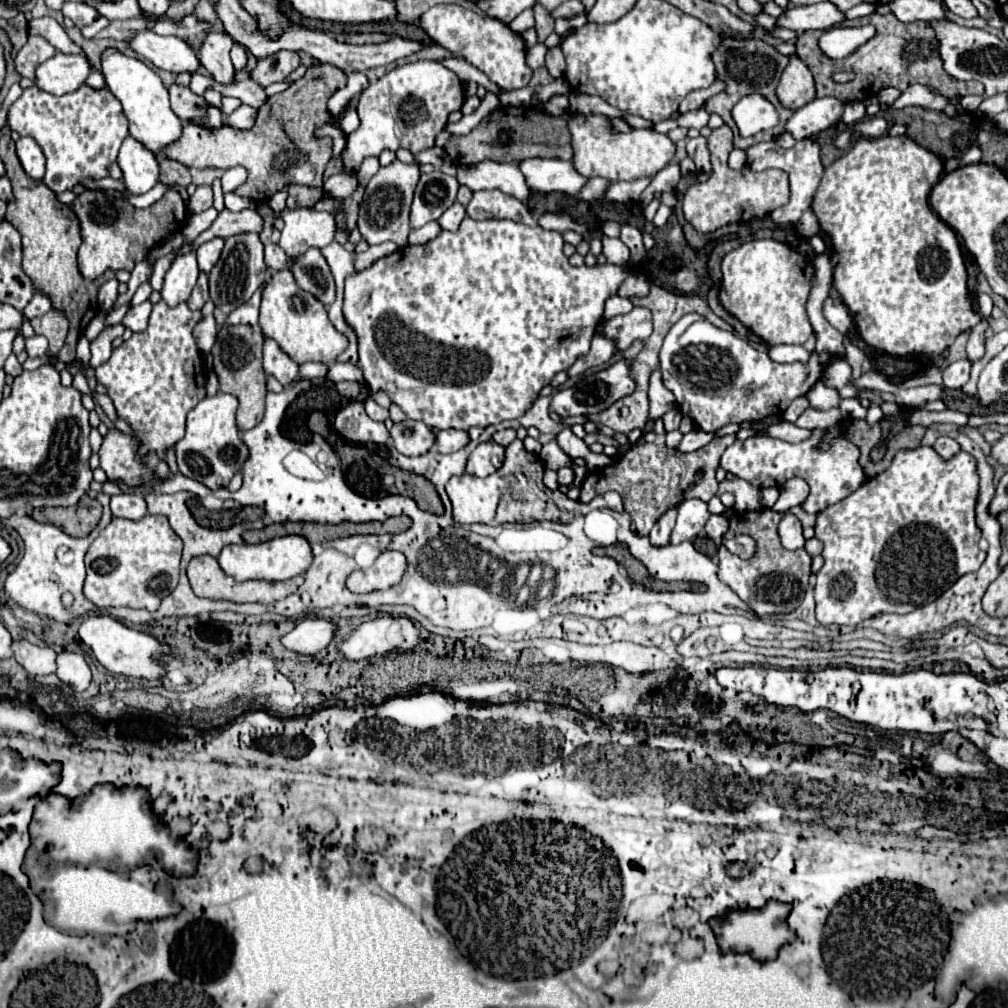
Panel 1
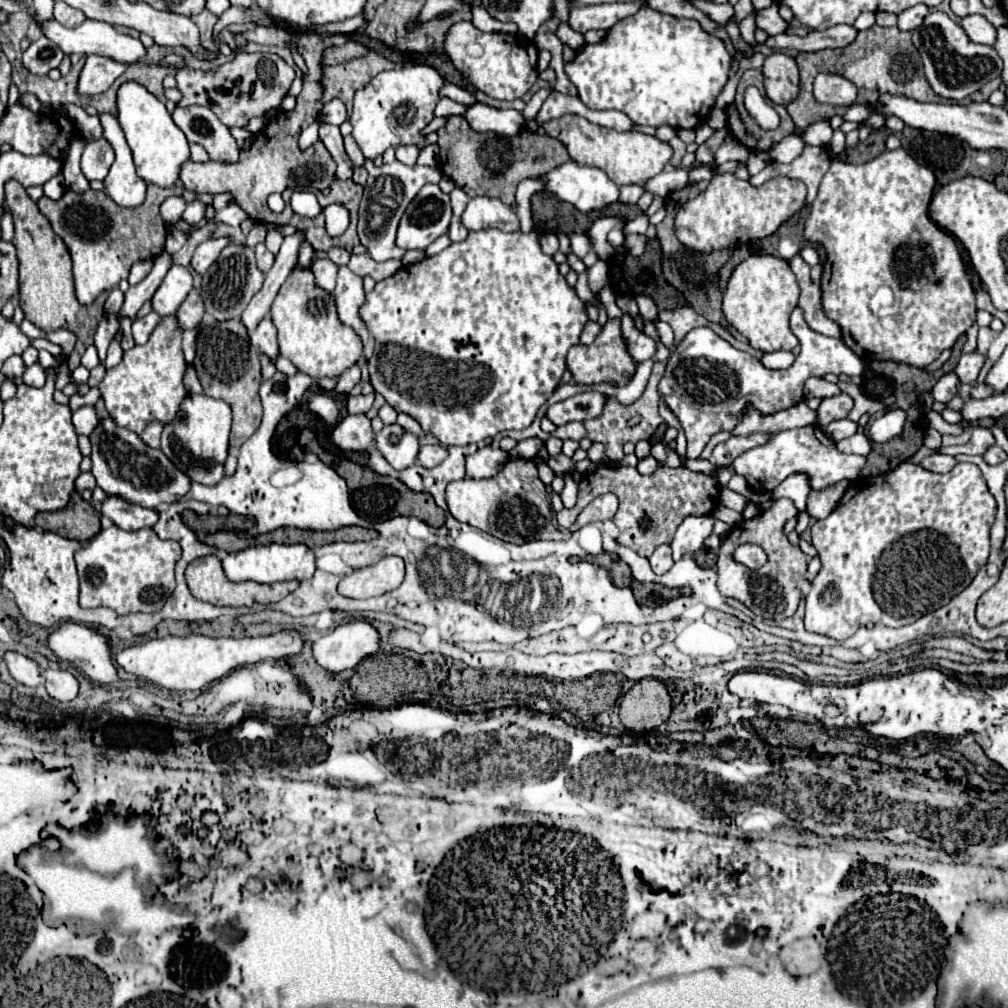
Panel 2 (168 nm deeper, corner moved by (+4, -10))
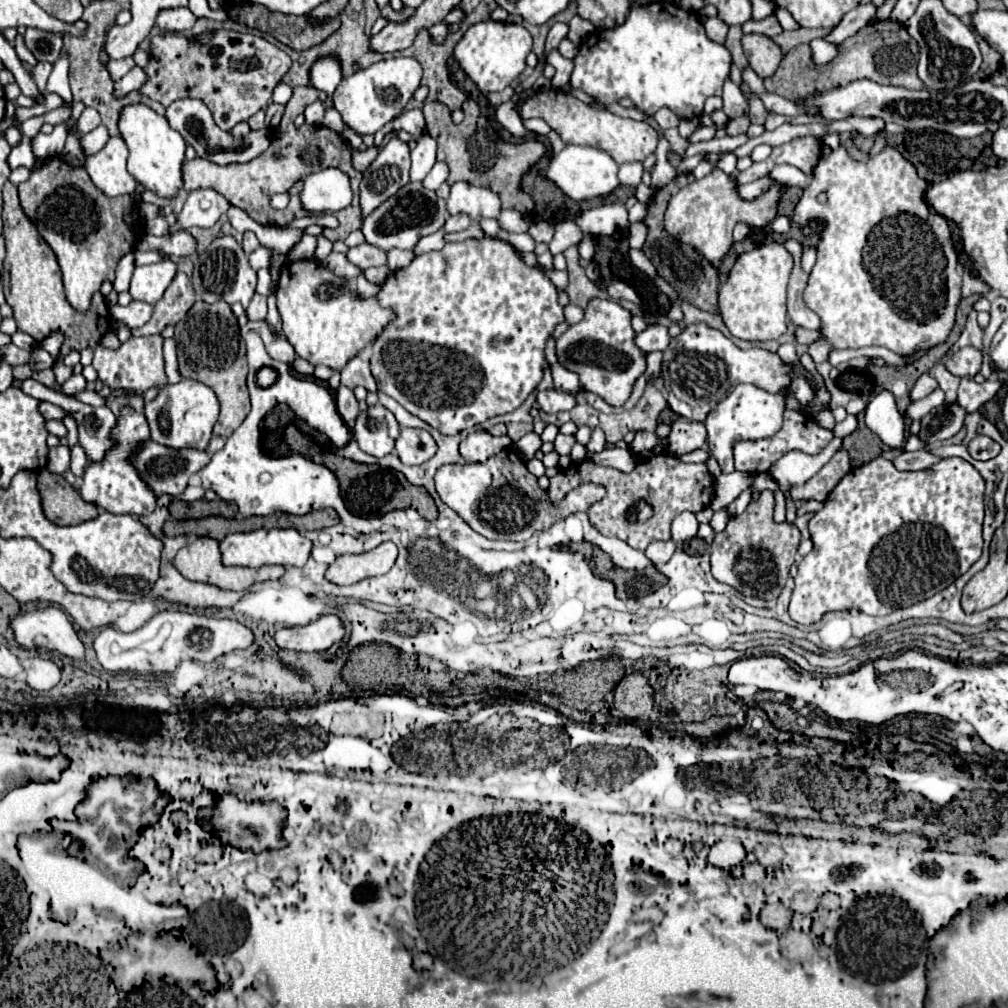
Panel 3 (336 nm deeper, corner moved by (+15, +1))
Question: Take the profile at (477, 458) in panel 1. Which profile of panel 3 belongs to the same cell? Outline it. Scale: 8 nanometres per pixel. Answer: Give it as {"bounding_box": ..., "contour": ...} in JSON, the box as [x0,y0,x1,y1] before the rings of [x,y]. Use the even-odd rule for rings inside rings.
{"bounding_box":[460,431,510,463],"contour":[[[472,431],[460,443],[460,455],[466,463],[480,463],[510,447],[510,437],[494,437],[488,431]]]}

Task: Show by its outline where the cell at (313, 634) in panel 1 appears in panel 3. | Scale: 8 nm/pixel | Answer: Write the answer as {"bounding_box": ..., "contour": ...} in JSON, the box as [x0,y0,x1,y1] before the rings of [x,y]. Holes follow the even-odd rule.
{"bounding_box":[94,611,254,673],"contour":[[[160,611],[146,625],[132,633],[122,633],[112,627],[102,629],[94,639],[94,649],[100,665],[108,671],[172,673],[182,659],[212,663],[230,651],[250,647],[252,643],[254,633],[238,621],[212,619],[182,611]]]}

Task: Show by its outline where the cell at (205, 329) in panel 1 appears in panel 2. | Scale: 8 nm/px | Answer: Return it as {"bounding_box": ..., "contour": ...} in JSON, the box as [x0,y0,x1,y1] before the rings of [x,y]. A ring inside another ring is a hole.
{"bounding_box":[183,326,201,364],"contour":[[[197,326],[195,330],[185,330],[183,332],[183,352],[185,352],[185,360],[189,364],[193,364],[193,358],[195,358],[195,336],[197,336],[197,330],[201,326]]]}

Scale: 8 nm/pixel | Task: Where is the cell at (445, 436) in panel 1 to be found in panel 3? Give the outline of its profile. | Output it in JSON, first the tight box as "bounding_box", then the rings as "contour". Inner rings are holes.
{"bounding_box":[396,427,436,465],"contour":[[[402,427],[396,439],[396,453],[404,465],[422,465],[436,453],[436,443],[424,429]]]}

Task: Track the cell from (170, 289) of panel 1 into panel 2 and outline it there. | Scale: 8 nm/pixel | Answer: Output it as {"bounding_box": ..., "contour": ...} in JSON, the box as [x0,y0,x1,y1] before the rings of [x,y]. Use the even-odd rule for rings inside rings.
{"bounding_box":[151,264,193,316],"contour":[[[173,264],[169,268],[167,276],[163,278],[163,282],[159,284],[159,288],[155,290],[153,298],[151,298],[153,310],[157,314],[161,314],[161,316],[175,314],[175,310],[179,308],[183,298],[187,298],[191,288],[193,288],[191,272],[187,268],[183,268],[183,266]]]}

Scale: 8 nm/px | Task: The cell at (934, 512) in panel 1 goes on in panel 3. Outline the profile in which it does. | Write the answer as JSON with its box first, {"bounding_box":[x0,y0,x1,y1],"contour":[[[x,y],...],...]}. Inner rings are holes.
{"bounding_box":[790,457,984,625],"contour":[[[876,457],[874,461],[870,461],[858,469],[852,469],[832,489],[832,493],[824,501],[824,507],[820,511],[816,511],[808,523],[808,531],[812,535],[814,549],[798,565],[798,573],[794,579],[796,587],[792,591],[792,601],[790,601],[790,617],[800,625],[812,625],[812,623],[818,623],[828,611],[858,609],[866,615],[890,615],[896,609],[910,607],[922,599],[936,595],[938,591],[948,587],[952,581],[956,581],[960,575],[964,575],[972,567],[972,563],[978,561],[978,557],[982,553],[982,519],[984,519],[984,479],[974,469],[974,465],[970,465],[968,461],[964,461],[960,457],[942,459],[934,467],[924,469],[924,471],[896,471],[894,463],[884,457]]]}

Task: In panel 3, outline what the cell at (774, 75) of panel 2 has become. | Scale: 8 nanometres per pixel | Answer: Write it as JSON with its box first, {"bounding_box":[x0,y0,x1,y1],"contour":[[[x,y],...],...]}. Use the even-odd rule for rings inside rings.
{"bounding_box":[742,35,782,79],"contour":[[[744,35],[742,47],[748,57],[750,67],[756,71],[760,79],[768,79],[776,73],[776,67],[780,65],[782,51],[780,47],[766,35]]]}

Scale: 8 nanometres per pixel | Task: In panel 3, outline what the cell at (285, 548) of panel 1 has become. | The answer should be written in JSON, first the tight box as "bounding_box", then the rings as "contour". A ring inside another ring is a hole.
{"bounding_box":[220,529,312,567],"contour":[[[258,529],[250,533],[232,533],[220,541],[222,563],[226,567],[240,565],[240,567],[264,567],[264,565],[294,565],[304,567],[310,557],[312,541],[298,533],[296,529]]]}

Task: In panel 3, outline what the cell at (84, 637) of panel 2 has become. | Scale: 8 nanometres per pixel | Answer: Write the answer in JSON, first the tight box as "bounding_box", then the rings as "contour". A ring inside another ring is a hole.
{"bounding_box":[10,607,84,661],"contour":[[[46,607],[18,615],[10,627],[22,647],[58,651],[70,659],[84,661],[84,643],[74,631],[68,615],[58,607]]]}

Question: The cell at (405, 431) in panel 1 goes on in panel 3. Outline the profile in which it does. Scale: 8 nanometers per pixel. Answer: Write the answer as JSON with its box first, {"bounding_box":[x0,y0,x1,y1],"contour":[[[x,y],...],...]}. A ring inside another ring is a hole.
{"bounding_box":[354,405,400,457],"contour":[[[374,405],[358,415],[354,431],[362,451],[374,457],[386,457],[394,451],[396,435],[400,435],[400,425],[388,409]]]}

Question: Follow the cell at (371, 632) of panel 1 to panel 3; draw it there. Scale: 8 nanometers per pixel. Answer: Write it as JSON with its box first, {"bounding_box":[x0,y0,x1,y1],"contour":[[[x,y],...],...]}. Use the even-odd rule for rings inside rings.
{"bounding_box":[274,615,346,651],"contour":[[[324,615],[304,627],[288,627],[280,629],[274,639],[282,649],[294,649],[294,651],[326,651],[334,643],[342,641],[346,635],[344,623],[336,615]]]}

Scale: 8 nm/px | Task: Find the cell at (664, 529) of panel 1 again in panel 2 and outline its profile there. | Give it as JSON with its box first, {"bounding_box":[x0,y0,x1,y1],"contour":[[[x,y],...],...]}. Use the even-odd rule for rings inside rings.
{"bounding_box":[649,544,675,574],"contour":[[[667,544],[659,546],[653,552],[653,556],[649,558],[649,562],[651,562],[651,568],[653,568],[655,574],[665,574],[675,564],[673,558],[671,558],[671,546],[667,546]]]}

